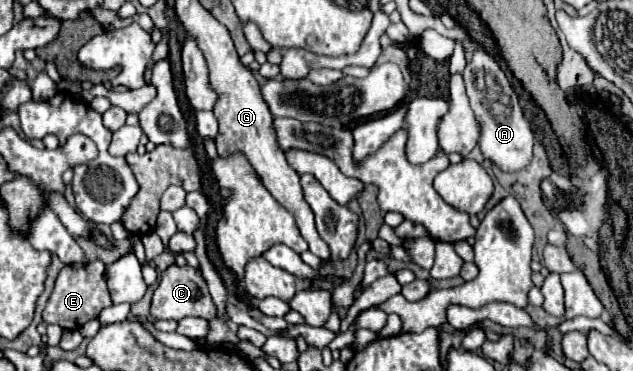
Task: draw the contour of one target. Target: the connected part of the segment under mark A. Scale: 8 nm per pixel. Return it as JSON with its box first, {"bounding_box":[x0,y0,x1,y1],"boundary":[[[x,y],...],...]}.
{"bounding_box":[464,47,534,173],"boundary":[[[478,47],[472,61],[466,65],[464,81],[470,97],[470,107],[482,127],[480,141],[478,141],[482,155],[504,173],[516,173],[528,167],[532,161],[534,133],[530,129],[530,123],[522,115],[518,95],[514,93],[506,73],[500,69],[496,59],[488,55],[482,47]]]}

